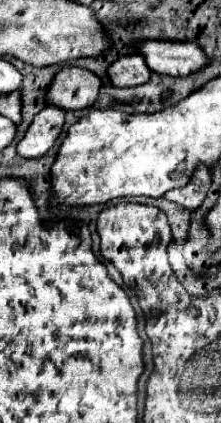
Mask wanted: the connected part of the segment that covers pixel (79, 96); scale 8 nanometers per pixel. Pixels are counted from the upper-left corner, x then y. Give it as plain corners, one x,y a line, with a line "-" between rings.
67,66
55,74
49,86
49,104
63,110
83,110
91,108
101,92
101,78
89,70

